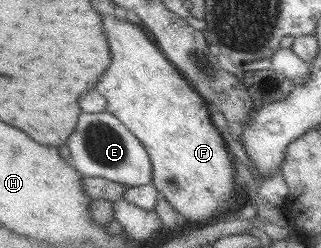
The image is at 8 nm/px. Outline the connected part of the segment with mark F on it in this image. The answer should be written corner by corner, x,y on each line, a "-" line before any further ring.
103,16
103,30
109,42
113,62
95,88
107,100
105,111
116,116
147,149
152,164
152,184
177,212
193,223
194,227
203,226
213,218
236,211
231,205
233,195
237,191
234,190
233,179
235,167
231,162
232,158
229,157
228,144
212,123
207,109
208,103
180,70
167,60
163,51
151,43
149,36
137,23
123,22
113,16

